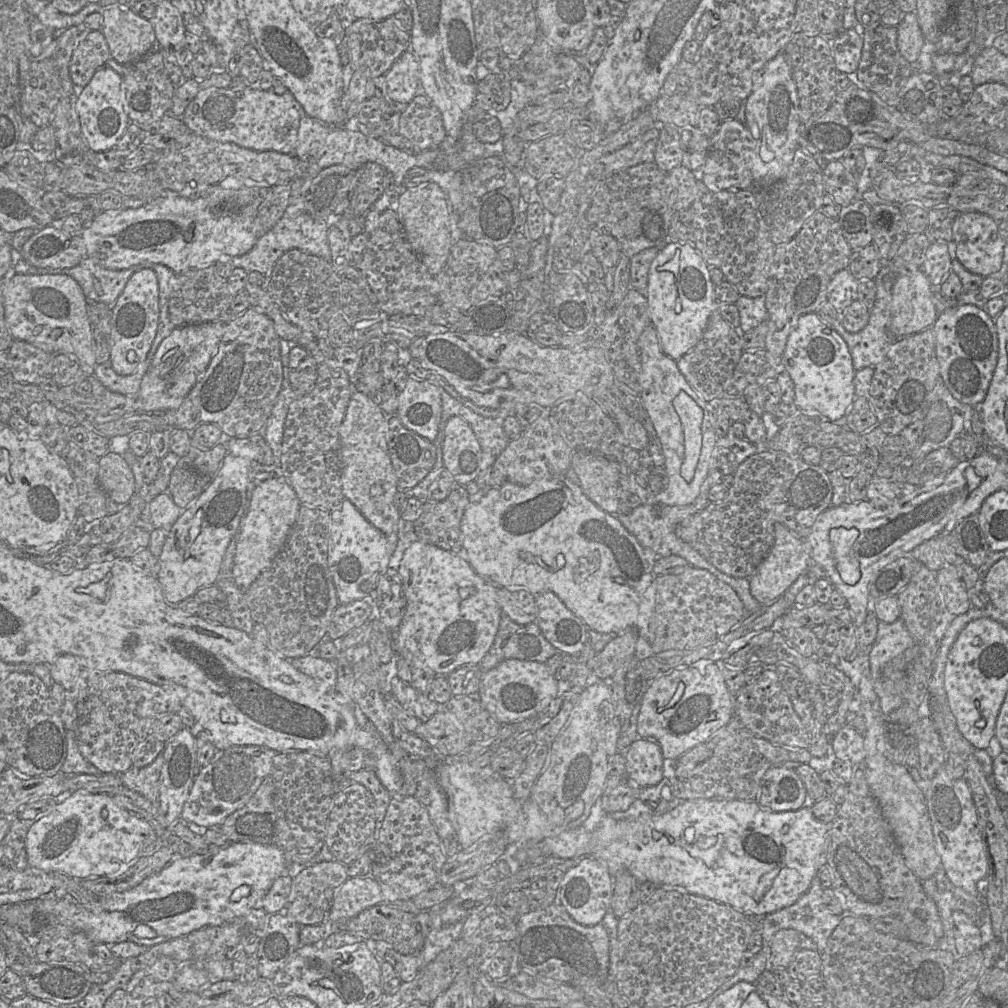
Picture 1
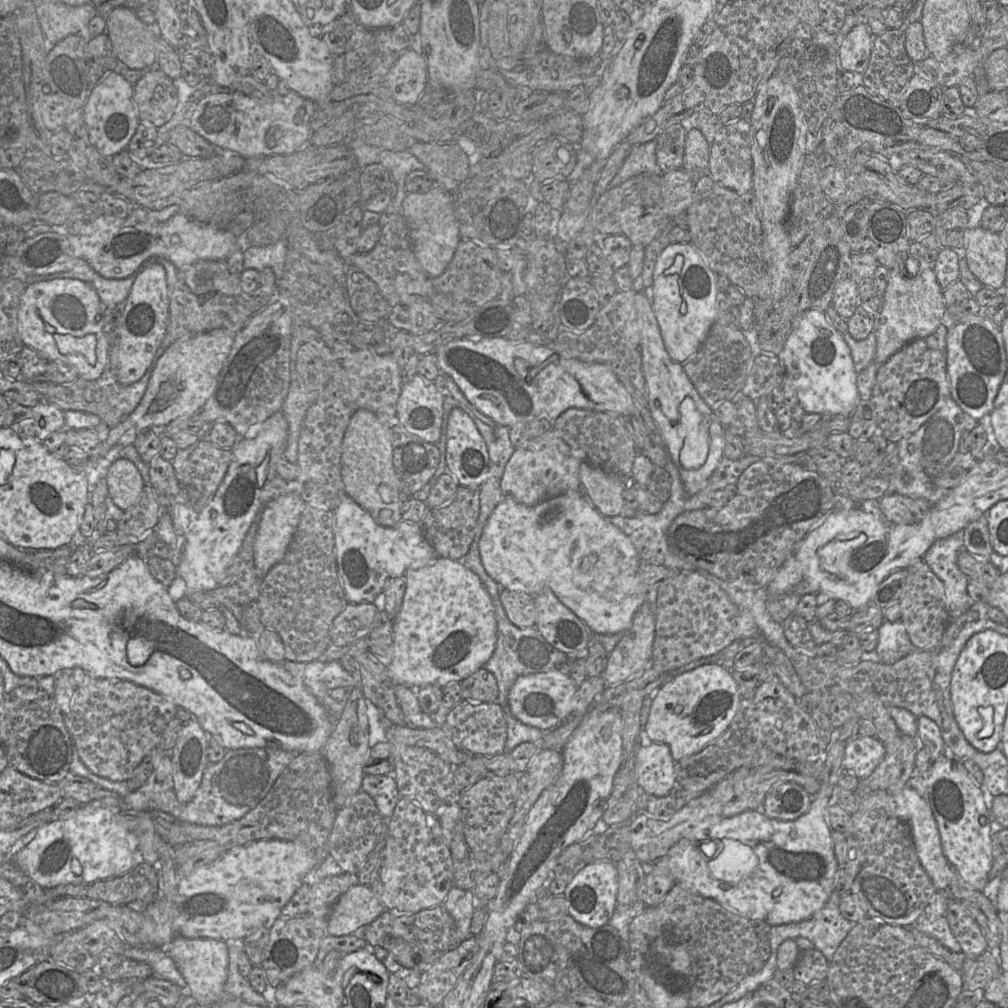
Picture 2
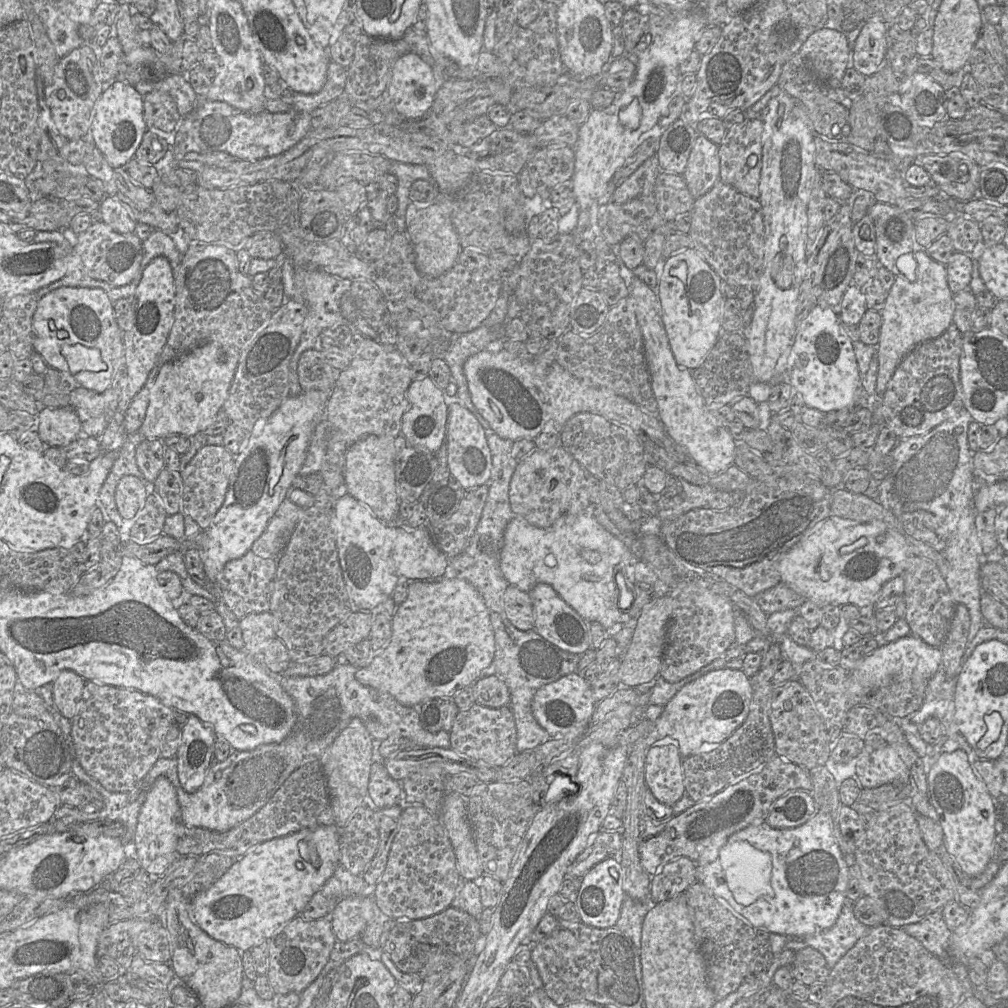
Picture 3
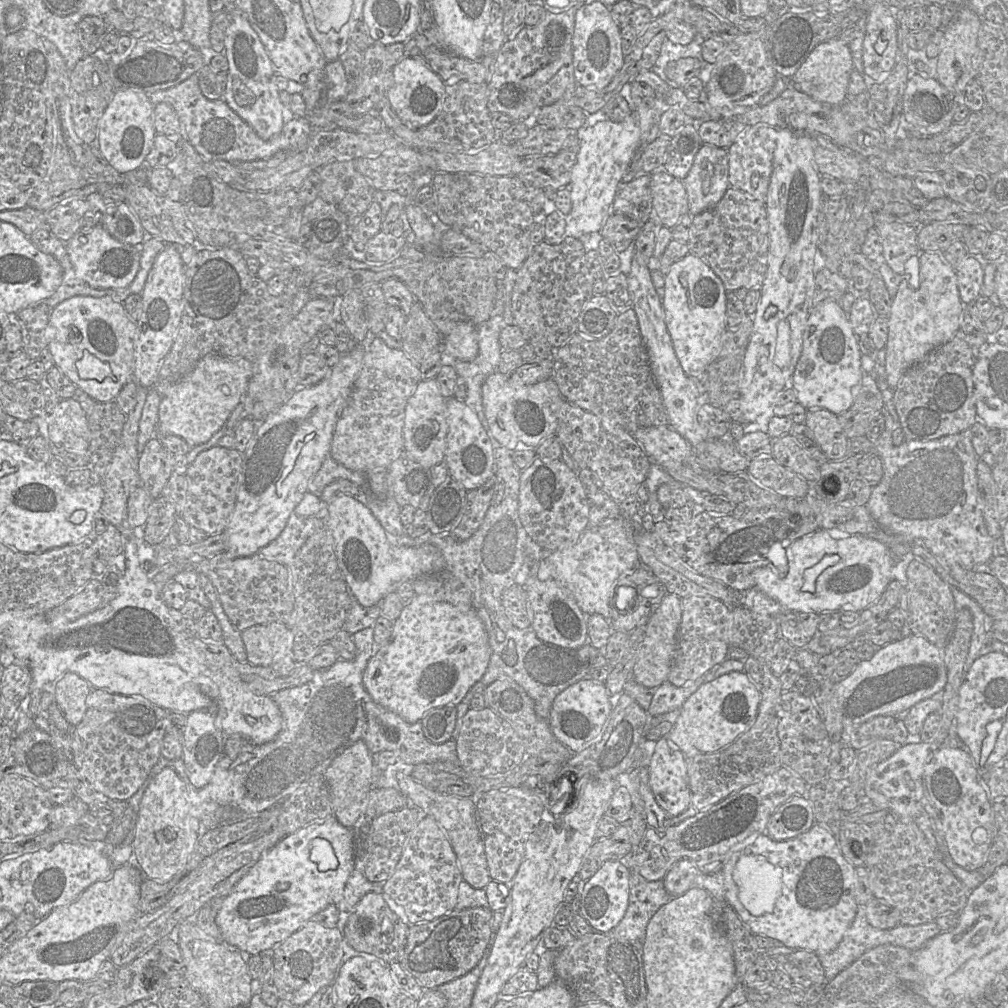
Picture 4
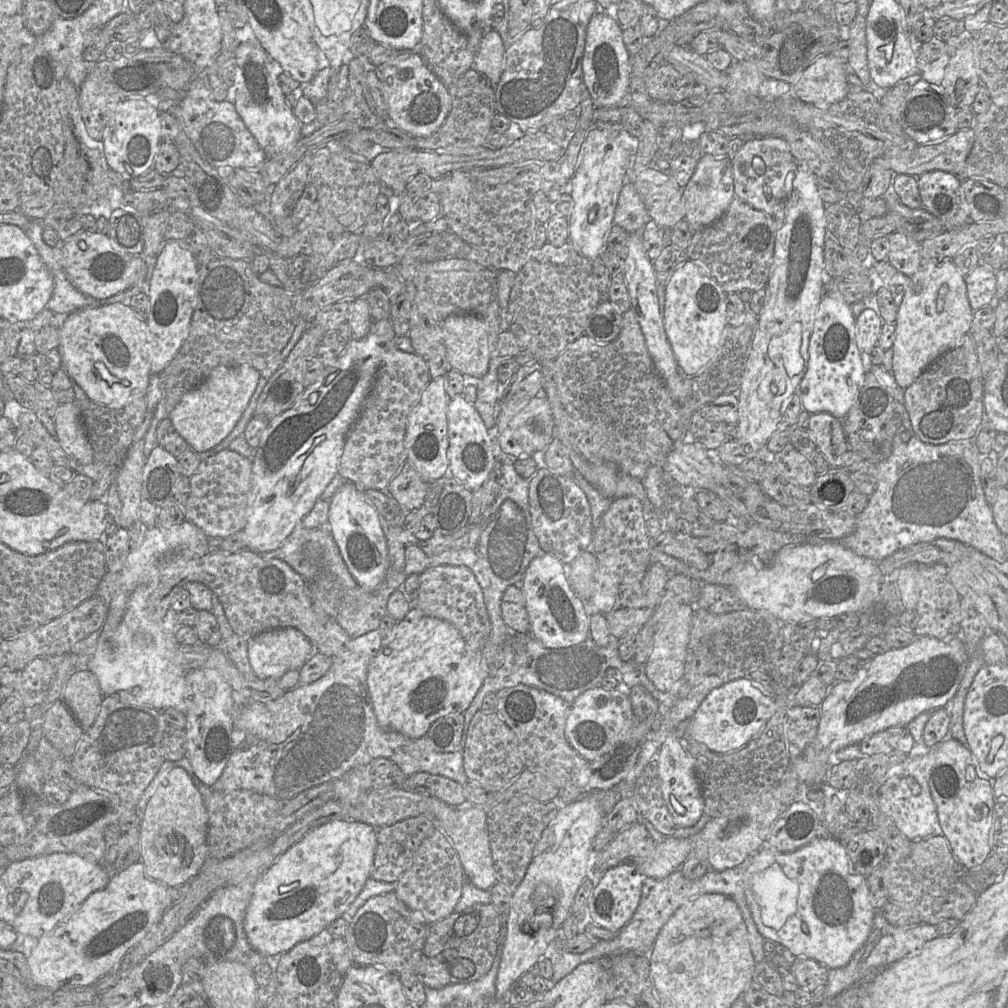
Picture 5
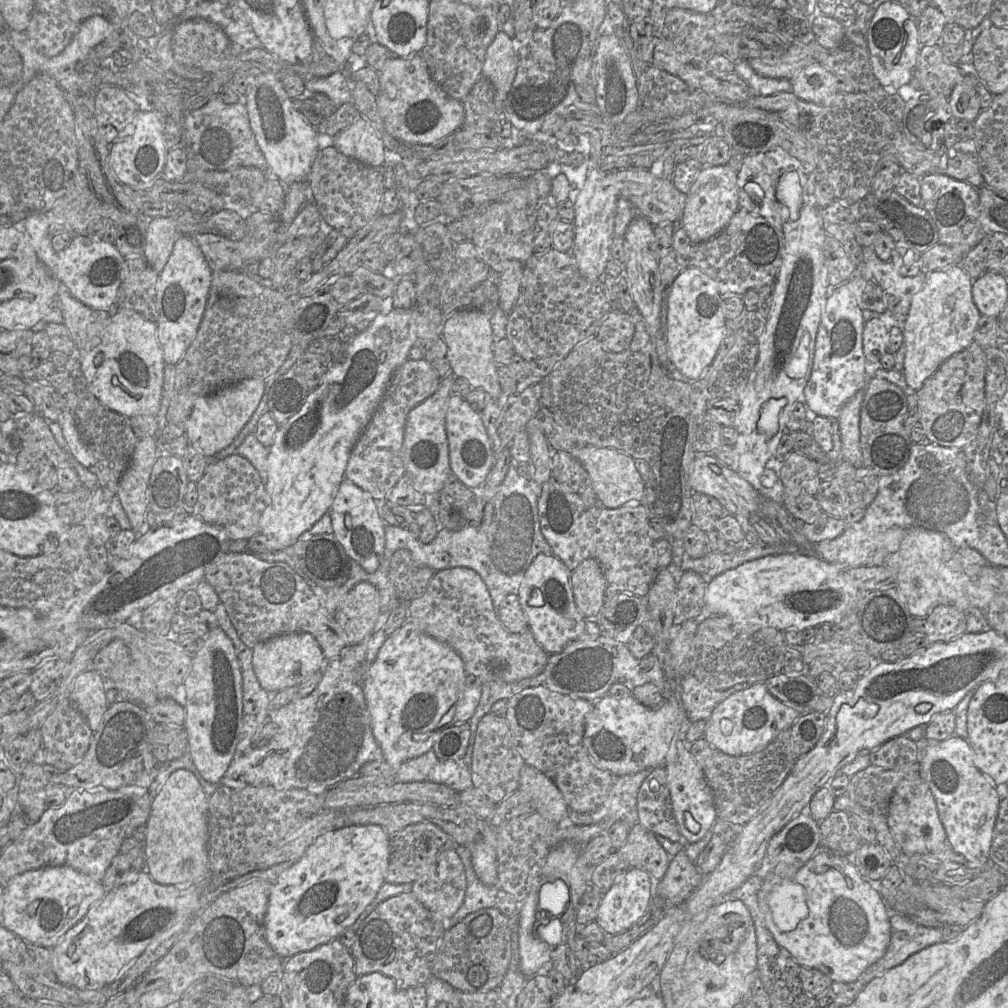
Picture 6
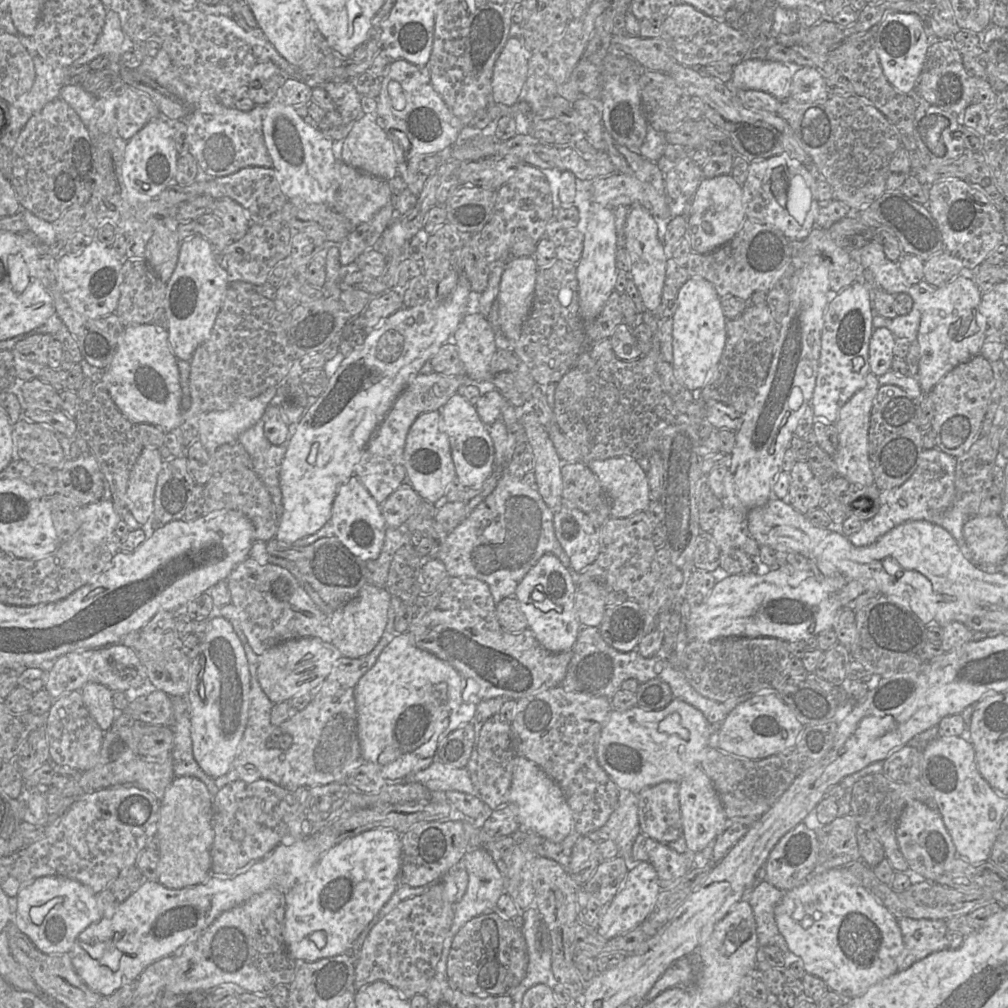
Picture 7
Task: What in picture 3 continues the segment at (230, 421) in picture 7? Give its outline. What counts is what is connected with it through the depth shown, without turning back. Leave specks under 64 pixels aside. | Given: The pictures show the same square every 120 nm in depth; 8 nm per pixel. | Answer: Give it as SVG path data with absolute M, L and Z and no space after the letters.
M207 342L165 363L150 390L147 412L139 429L142 438L163 439L171 434L191 437L206 430L223 411L239 356L239 348Z

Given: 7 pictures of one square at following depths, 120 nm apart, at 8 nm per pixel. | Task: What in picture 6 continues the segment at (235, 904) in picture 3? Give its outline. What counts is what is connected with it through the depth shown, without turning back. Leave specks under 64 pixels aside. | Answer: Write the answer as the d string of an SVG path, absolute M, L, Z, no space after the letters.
M345 825L319 836L295 864L280 874L272 884L265 915L266 939L279 957L288 959L338 939L357 921L386 882L390 837L380 825Z

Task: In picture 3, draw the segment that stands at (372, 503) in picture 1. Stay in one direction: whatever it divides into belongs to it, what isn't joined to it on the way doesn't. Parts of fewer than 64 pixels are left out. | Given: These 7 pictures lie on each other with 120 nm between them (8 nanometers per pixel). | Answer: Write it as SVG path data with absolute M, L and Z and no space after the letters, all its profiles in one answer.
M369 435L347 449L344 466L345 492L365 505L383 522L399 518L399 498L395 480L395 438L388 435Z

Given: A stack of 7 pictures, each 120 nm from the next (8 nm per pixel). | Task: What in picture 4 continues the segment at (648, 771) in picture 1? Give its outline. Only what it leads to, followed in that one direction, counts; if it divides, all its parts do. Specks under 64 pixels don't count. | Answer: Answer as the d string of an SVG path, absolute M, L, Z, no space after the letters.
M658 740L650 764L650 785L669 817L680 815L692 804L686 760L673 741Z

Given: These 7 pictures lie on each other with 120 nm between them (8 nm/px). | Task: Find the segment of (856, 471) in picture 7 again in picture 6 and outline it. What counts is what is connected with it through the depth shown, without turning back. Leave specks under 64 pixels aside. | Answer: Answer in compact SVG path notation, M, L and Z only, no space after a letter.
M861 389L842 406L837 418L843 461L849 462L856 468L863 466L859 442L860 409L863 397L864 389Z

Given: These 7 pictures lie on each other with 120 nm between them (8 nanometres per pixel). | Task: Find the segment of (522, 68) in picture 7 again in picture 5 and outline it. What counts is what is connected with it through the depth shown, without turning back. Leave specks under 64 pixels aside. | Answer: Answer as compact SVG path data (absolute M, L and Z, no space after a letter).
M486 28L479 43L472 68L497 84L505 64L505 50L500 34L496 29Z

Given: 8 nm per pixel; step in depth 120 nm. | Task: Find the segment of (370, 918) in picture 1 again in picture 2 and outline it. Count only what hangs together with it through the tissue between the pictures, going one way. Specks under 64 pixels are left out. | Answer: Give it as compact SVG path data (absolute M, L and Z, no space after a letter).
M437 906L414 914L397 914L385 910L360 933L368 944L388 950L401 966L423 972L456 946L454 932L454 919L443 906Z

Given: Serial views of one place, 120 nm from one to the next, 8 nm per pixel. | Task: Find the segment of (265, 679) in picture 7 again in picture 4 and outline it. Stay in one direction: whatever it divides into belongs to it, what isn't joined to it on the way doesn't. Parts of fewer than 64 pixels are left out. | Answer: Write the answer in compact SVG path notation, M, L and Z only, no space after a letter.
M281 622L254 625L241 632L247 662L271 667L273 662L292 654L293 633Z

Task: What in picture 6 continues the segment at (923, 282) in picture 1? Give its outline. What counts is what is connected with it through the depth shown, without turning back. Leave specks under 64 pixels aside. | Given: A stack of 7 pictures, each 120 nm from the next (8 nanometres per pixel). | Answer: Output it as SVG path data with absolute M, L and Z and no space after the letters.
M960 265L925 274L923 288L911 301L903 328L906 348L902 374L909 387L918 391L939 366L974 341L981 317L972 298L973 280Z

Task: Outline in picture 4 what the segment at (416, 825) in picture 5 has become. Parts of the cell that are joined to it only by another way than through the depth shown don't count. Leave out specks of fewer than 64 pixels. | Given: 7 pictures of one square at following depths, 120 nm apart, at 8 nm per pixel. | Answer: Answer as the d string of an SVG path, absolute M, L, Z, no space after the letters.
M405 807L372 819L361 854L357 854L357 859L355 859L355 868L360 870L370 882L386 882L395 872L405 843L423 815L425 814L418 808Z

